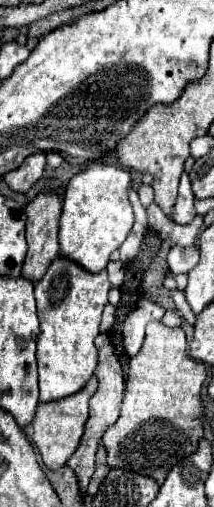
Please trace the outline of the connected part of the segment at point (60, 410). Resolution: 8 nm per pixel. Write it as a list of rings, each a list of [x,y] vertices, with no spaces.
[[[93,376],[87,386],[83,390],[79,390],[79,394],[73,394],[71,398],[61,398],[59,402],[43,402],[37,406],[37,414],[33,420],[33,442],[41,452],[43,464],[49,470],[59,470],[67,464],[67,460],[71,458],[71,454],[77,450],[79,440],[83,436],[83,428],[89,416],[89,398],[93,396],[93,392],[97,390],[97,378]]]

